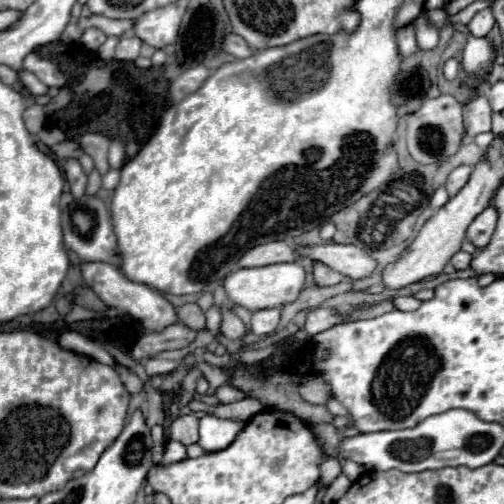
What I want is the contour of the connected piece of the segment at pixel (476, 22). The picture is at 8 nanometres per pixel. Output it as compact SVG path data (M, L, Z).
M486 8L486 10L480 10L480 12L470 20L468 30L470 30L470 34L474 34L474 36L488 36L488 32L492 30L494 24L496 24L494 14L492 14L490 8Z

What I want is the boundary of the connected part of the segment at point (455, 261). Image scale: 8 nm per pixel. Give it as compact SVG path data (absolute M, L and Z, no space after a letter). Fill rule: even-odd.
M456 252L452 258L450 258L450 264L456 268L456 270L466 270L470 266L470 260L472 260L472 254L468 252Z

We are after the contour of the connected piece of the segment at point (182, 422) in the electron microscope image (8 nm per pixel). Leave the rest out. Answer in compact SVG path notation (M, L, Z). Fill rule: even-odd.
M194 414L180 416L170 424L170 438L182 442L184 446L198 442L198 418Z

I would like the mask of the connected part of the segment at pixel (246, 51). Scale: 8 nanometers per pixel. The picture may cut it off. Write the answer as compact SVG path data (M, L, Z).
M228 34L226 40L224 40L224 50L236 58L246 58L246 56L252 56L254 50L246 44L246 40L242 40L242 36L238 34Z

